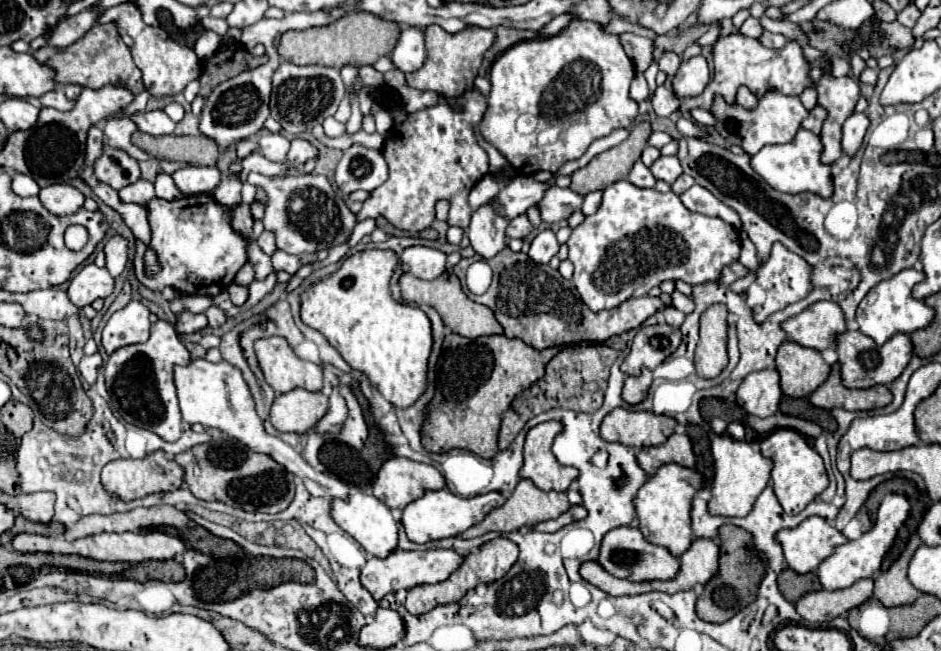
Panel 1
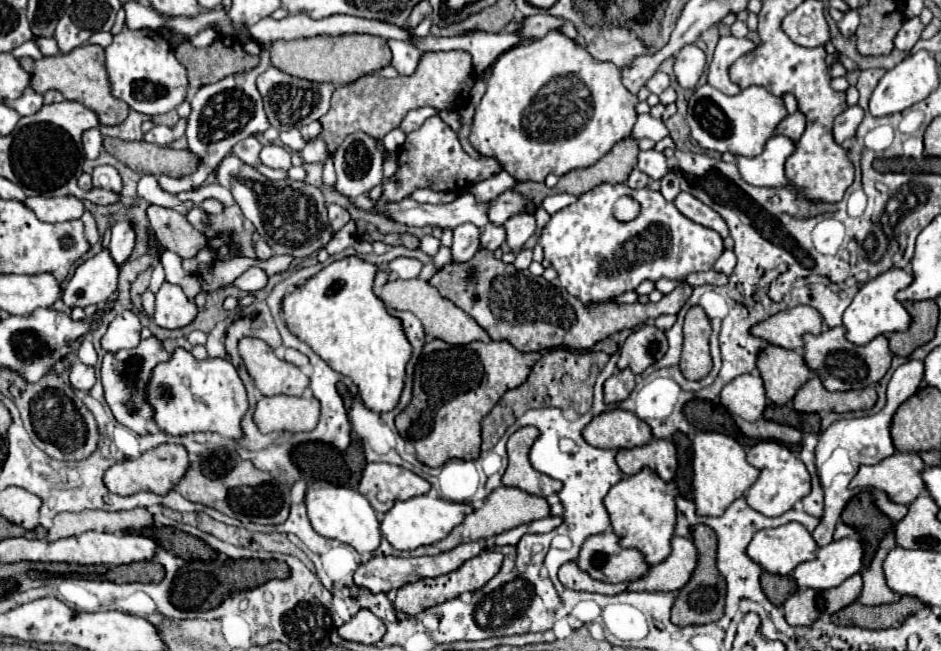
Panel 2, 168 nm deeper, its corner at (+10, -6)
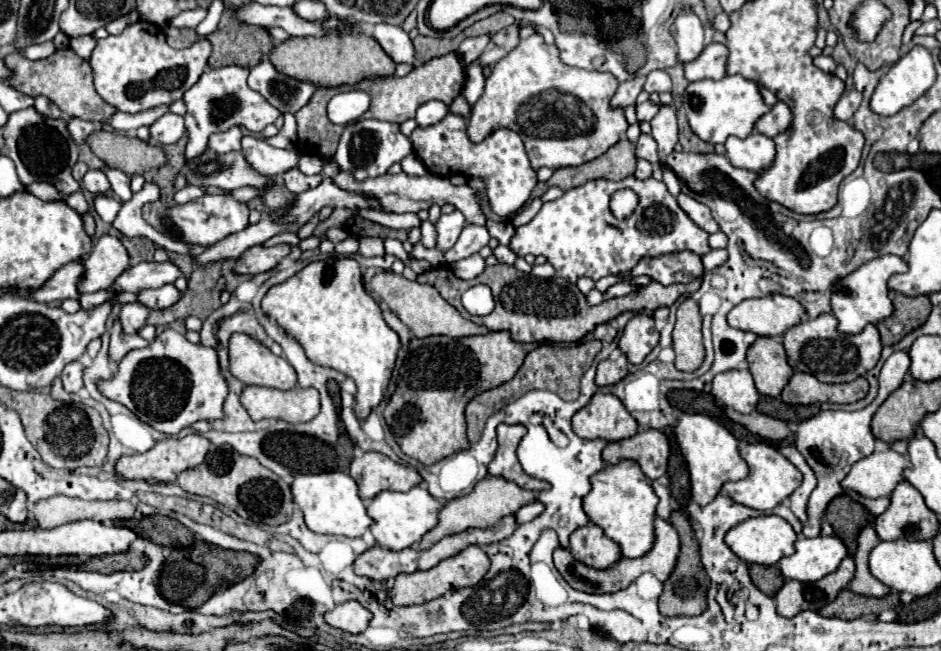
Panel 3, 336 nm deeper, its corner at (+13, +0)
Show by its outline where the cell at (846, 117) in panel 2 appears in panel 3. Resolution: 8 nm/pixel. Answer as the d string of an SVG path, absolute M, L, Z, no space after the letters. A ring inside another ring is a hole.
M856 89L846 91L846 93L840 97L840 101L836 103L834 117L836 117L838 121L848 121L848 119L852 119L852 115L858 111L860 103L862 103L862 93L858 93Z

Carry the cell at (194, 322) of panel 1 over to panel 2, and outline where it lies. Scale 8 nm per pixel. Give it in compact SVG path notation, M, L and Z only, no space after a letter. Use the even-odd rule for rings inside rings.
M163 283L161 289L155 293L155 313L153 321L159 327L167 329L179 329L189 325L197 315L197 305L189 301L189 297L183 293L181 287Z

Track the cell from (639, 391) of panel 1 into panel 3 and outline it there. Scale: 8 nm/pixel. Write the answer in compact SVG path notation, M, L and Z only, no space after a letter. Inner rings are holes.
M616 355L612 359L600 361L596 369L596 385L606 387L606 385L616 385L628 375L628 359L624 355Z

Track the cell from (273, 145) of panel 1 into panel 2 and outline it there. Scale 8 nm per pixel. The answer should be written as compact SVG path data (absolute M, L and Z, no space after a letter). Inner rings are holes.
M247 137L231 149L233 155L237 155L243 163L249 163L249 165L259 163L259 151L261 151L261 143L255 137Z

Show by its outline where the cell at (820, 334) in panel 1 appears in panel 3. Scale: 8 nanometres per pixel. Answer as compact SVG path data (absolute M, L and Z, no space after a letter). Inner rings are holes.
M768 295L760 299L744 299L728 313L728 323L734 329L752 331L762 337L776 337L798 325L804 315L806 309L796 299Z

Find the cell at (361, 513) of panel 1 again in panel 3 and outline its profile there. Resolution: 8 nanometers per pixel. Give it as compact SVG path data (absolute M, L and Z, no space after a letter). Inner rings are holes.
M328 471L328 473L302 473L294 477L292 497L296 505L304 513L304 521L314 533L328 535L346 535L346 537L362 537L372 527L372 517L366 511L358 495L358 487L354 479L344 471Z

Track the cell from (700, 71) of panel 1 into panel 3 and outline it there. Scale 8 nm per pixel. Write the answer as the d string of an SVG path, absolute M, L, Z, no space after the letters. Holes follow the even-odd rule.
M684 9L672 25L680 65L694 61L704 51L704 27L692 9Z

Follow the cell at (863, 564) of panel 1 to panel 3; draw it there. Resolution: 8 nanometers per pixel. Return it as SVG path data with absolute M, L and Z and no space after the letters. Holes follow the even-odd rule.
M820 535L814 539L802 537L796 541L796 553L780 561L780 571L786 579L812 583L834 573L846 555L846 545L838 535Z

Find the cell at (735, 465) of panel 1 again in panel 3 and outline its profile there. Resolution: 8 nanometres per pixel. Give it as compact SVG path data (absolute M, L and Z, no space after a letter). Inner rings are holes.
M688 415L678 419L674 427L678 445L682 449L682 455L688 463L690 473L690 485L692 485L692 501L696 503L710 503L728 481L740 481L748 475L748 463L738 453L738 441L736 437L718 425L708 415Z

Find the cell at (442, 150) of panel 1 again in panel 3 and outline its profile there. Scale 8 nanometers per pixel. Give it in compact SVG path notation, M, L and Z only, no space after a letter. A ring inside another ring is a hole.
M448 113L440 123L430 127L416 127L410 135L410 141L428 173L438 177L450 177L456 173L466 177L482 177L488 187L488 199L492 203L504 203L504 209L494 209L494 213L500 217L516 215L528 201L538 181L534 169L530 167L520 135L510 129L496 129L482 143L472 143L466 135L464 117Z

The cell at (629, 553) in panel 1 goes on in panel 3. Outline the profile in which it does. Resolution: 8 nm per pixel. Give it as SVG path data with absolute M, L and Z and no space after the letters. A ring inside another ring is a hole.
M594 523L576 529L570 535L570 545L574 559L594 569L610 569L622 559L620 547L612 539L608 539L604 531Z

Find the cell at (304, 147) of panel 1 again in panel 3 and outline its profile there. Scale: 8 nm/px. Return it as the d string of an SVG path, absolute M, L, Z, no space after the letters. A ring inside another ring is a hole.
M244 137L242 153L246 161L258 171L268 177L280 175L292 167L298 165L300 153L296 149L286 151L286 149L276 149L268 145L264 139L254 139L254 137Z

